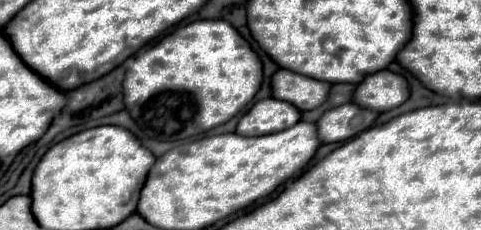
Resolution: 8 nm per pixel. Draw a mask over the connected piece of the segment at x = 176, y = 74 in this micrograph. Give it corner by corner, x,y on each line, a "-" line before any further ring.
201,19
177,27
149,49
141,49
129,65
123,79
125,105
147,137
159,141
179,141
197,137
217,125
227,123
241,109
245,109
263,81
263,63
251,49
249,41
225,19

